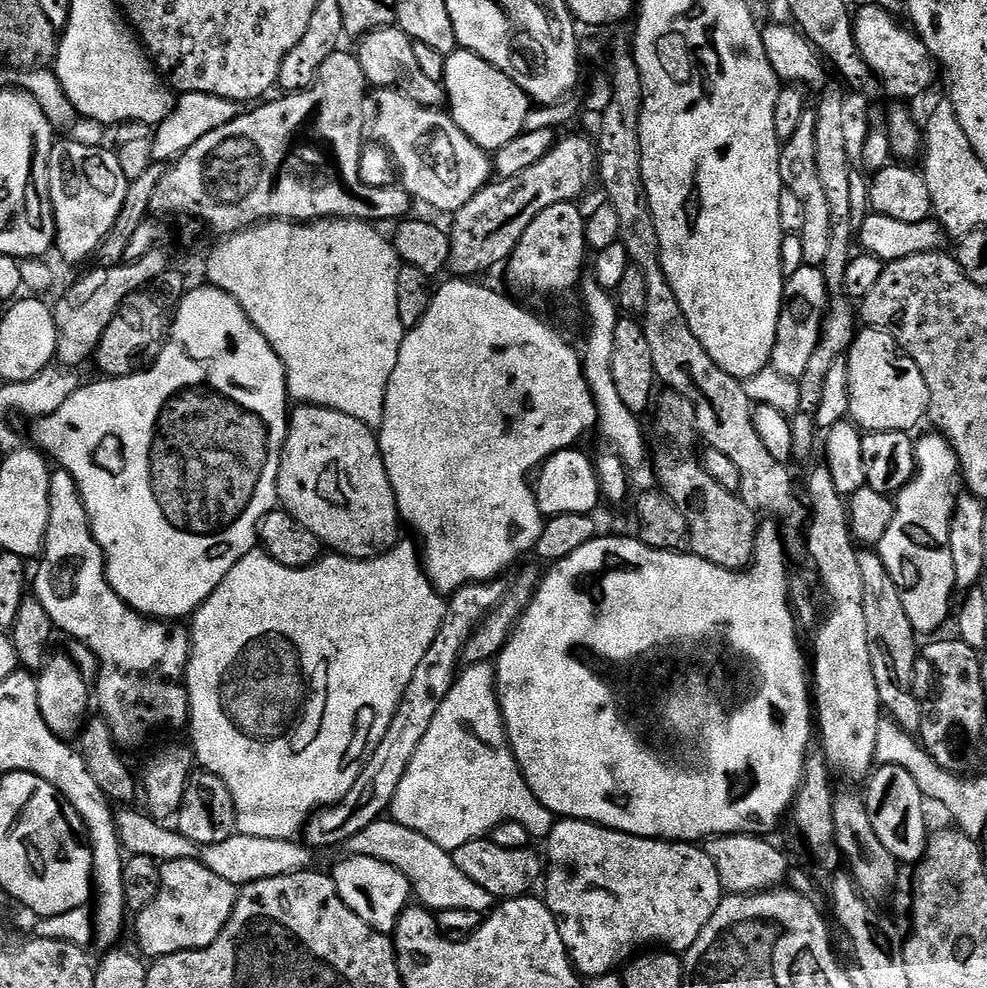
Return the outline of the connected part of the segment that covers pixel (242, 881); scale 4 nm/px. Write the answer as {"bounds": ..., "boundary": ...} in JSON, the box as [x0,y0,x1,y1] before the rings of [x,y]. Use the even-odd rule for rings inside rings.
{"bounds":[116,808,313,888],"boundary":[[[122,808],[116,812],[120,844],[125,853],[140,857],[154,858],[157,863],[199,859],[220,878],[237,888],[262,878],[280,877],[282,874],[307,871],[313,867],[313,851],[296,840],[254,838],[239,832],[223,842],[199,845],[177,832],[173,827],[162,826],[155,817],[138,813],[134,808]]]}

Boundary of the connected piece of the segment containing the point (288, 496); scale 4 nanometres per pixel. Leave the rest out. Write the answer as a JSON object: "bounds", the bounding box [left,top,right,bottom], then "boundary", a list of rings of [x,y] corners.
{"bounds":[276,404,401,560],"boundary":[[[315,404],[293,407],[288,417],[276,485],[280,495],[279,507],[298,518],[298,522],[302,522],[302,526],[311,530],[320,539],[321,545],[333,553],[352,560],[372,560],[389,552],[401,539],[400,511],[386,474],[377,433],[358,418],[350,418],[350,414],[318,408]]]}

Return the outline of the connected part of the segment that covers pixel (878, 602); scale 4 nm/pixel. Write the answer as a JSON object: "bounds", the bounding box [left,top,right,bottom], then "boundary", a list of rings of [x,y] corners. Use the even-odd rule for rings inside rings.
{"bounds":[858,551,920,734],"boundary":[[[858,551],[858,570],[862,570],[862,614],[866,618],[866,634],[870,642],[870,658],[874,666],[874,678],[878,682],[878,694],[885,713],[888,712],[893,721],[899,724],[905,732],[913,734],[920,731],[920,704],[912,692],[912,671],[918,655],[918,633],[906,615],[906,606],[902,606],[902,594],[898,586],[894,586],[894,578],[890,578],[890,570],[882,562],[879,551]]]}

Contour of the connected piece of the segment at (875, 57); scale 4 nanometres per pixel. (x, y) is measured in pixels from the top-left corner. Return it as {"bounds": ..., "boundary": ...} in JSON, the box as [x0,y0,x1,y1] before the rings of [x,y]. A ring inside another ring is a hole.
{"bounds":[854,2,938,100],"boundary":[[[868,2],[861,6],[860,13],[855,13],[854,38],[873,77],[877,81],[884,80],[885,90],[904,100],[916,100],[935,82],[938,65],[915,31],[907,23],[899,24],[896,20],[899,19],[893,13],[882,10],[875,2]]]}

